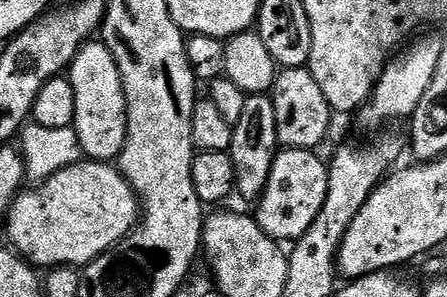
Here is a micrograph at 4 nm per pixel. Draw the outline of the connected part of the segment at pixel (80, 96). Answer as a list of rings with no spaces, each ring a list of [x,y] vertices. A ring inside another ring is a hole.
[[[103,42],[82,44],[67,69],[67,78],[75,90],[72,129],[79,138],[82,153],[90,160],[116,161],[127,142],[127,102],[119,66],[111,50]]]

